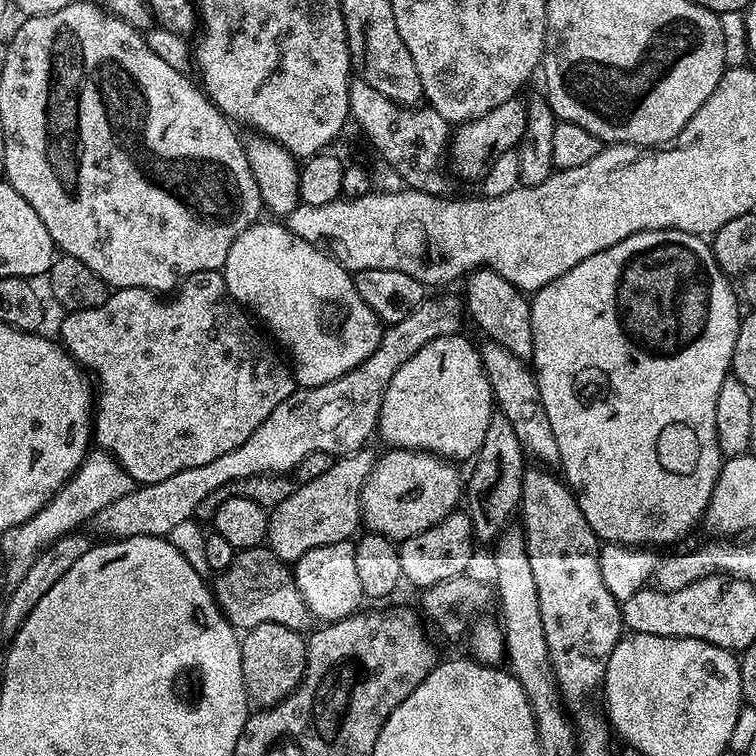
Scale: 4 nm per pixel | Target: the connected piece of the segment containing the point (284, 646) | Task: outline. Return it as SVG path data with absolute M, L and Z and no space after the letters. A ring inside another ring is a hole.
M266 622L243 633L240 641L242 650L242 678L248 691L248 699L256 706L279 704L299 686L306 670L308 646L301 633L281 624Z

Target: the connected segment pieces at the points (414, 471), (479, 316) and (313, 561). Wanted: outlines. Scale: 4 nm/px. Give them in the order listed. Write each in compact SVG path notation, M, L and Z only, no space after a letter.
M393 448L375 461L360 495L360 518L363 527L382 534L388 540L401 541L422 534L457 511L462 500L462 476L455 463L431 452Z
M478 268L468 273L464 284L462 304L472 320L485 332L493 344L506 346L510 354L522 361L532 358L532 305L529 297L514 287L502 274L489 268Z
M343 540L330 546L306 550L302 558L294 561L294 575L298 590L302 594L302 602L306 602L317 621L345 620L361 607L360 603L365 597L362 594L362 585L358 583L358 570L354 566L355 549L352 540Z

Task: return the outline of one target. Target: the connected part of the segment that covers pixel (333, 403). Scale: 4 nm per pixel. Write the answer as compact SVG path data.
M444 296L441 300L425 298L414 314L385 327L378 350L374 350L366 362L334 382L326 382L317 388L297 387L290 398L274 406L270 418L266 418L266 422L262 422L262 426L258 426L258 430L254 430L242 446L230 450L230 454L222 454L214 458L214 462L206 462L206 466L178 470L178 474L170 474L170 478L162 478L162 482L139 485L130 494L98 510L94 525L104 535L101 537L117 540L135 536L166 538L174 526L195 517L202 498L214 494L214 490L230 482L251 476L291 473L315 452L339 458L361 451L367 445L364 443L377 431L384 391L390 378L398 374L398 366L402 366L402 362L410 362L410 358L414 358L426 342L457 335L461 331L460 312L462 316L462 304L457 297L456 300L452 296Z

